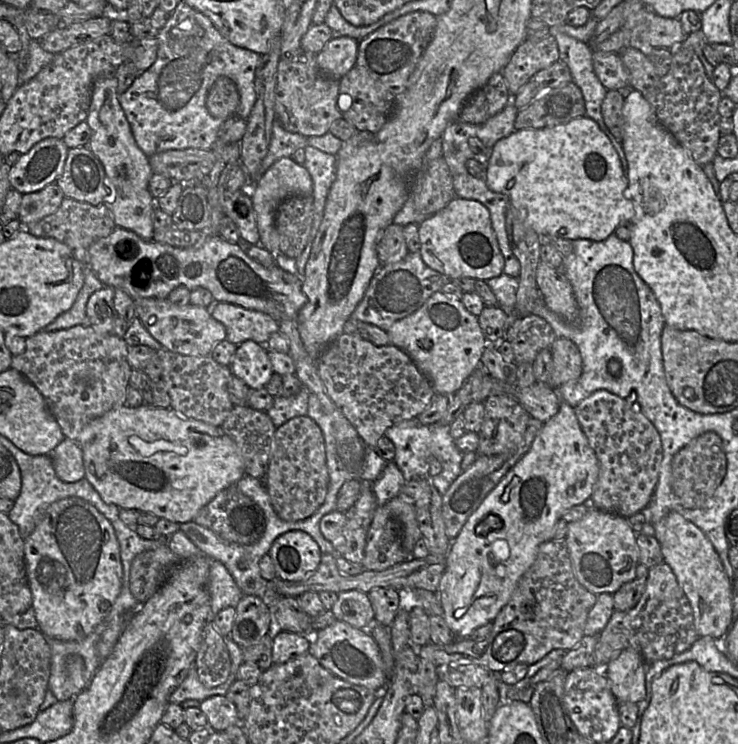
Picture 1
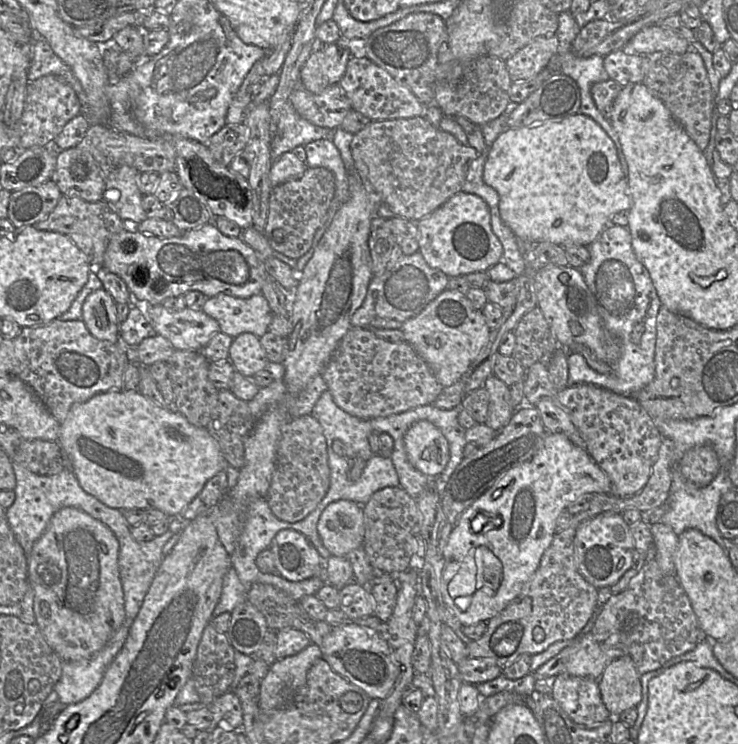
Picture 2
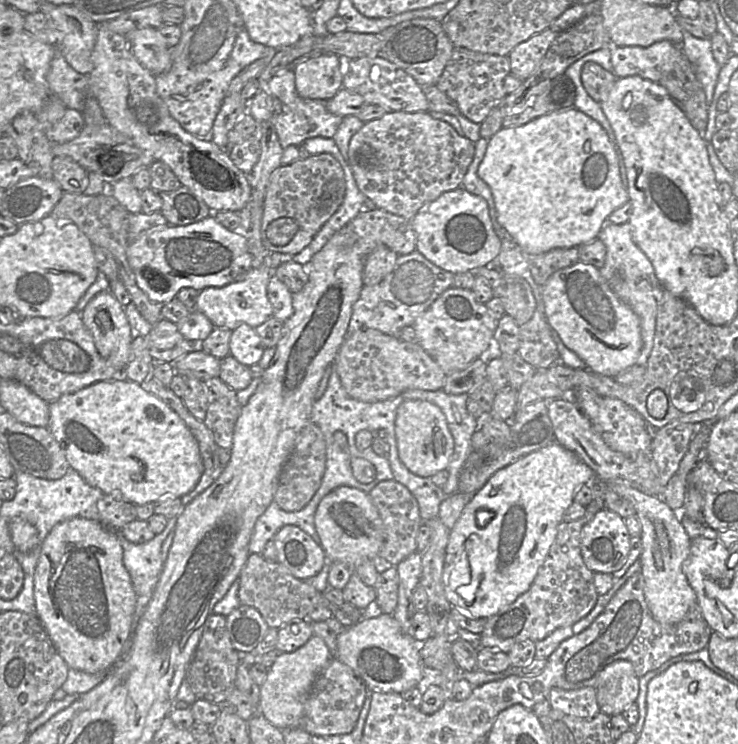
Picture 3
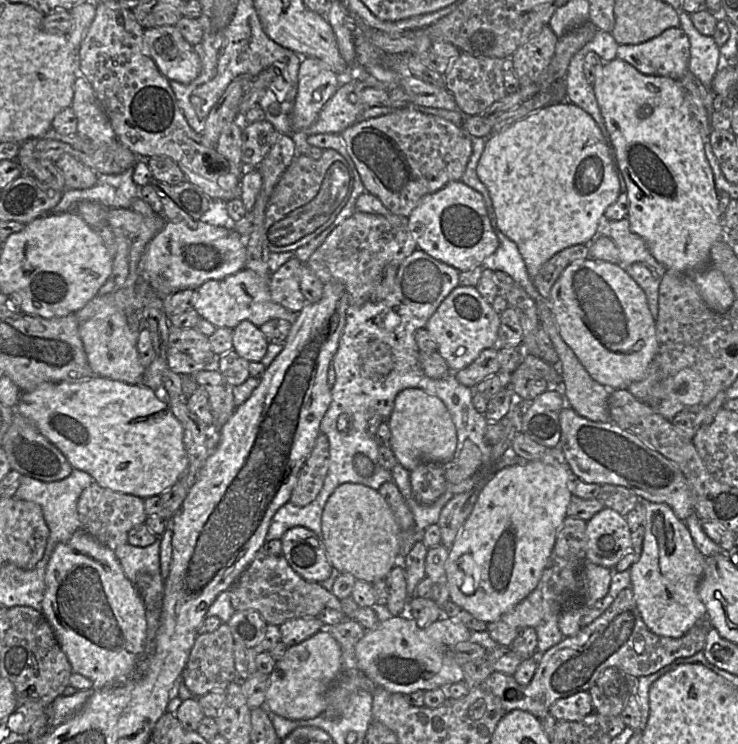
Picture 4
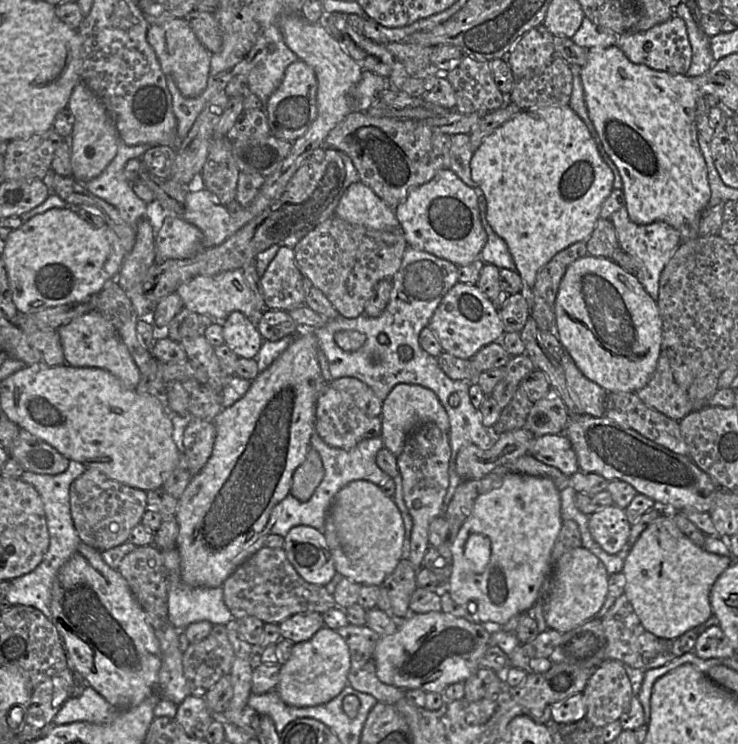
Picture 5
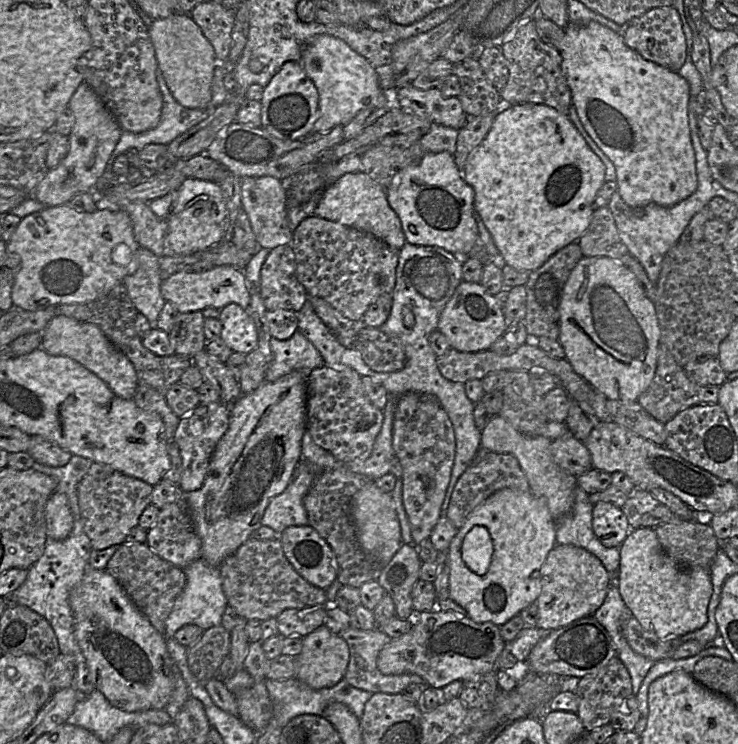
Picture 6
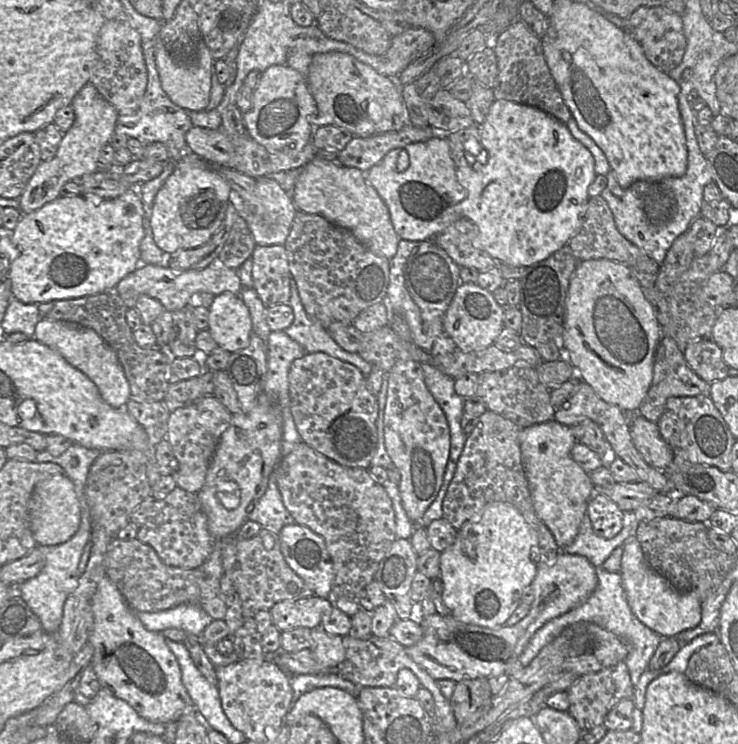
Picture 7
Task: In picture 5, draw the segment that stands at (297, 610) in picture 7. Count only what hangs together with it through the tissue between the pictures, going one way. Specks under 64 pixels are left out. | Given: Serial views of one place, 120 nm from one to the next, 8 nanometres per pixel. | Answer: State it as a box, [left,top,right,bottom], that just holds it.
[279,612,324,643]

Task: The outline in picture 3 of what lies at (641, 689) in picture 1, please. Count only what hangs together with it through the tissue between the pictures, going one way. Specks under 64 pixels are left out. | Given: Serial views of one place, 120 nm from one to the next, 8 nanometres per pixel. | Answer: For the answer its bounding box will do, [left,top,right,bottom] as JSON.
[595,659,639,716]

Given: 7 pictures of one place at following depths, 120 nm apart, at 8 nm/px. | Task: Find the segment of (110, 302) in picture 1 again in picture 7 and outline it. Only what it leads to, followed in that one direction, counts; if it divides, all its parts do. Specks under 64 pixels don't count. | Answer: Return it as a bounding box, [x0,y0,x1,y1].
[34,319,131,408]

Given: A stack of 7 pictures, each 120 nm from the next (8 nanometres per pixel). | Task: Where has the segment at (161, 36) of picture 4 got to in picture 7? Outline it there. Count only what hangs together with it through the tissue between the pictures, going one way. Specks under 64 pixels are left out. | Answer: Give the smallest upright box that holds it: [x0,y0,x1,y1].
[154,38,213,111]

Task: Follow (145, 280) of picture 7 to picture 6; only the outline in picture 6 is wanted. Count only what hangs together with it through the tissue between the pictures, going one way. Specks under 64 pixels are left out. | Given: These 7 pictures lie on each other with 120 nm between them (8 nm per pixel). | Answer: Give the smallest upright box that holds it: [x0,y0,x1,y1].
[160,266,251,313]

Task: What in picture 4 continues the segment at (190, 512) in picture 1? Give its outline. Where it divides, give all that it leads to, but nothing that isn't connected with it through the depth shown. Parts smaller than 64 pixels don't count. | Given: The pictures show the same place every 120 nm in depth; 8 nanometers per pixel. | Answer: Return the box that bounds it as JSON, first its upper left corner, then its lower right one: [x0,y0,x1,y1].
[14,375,189,499]

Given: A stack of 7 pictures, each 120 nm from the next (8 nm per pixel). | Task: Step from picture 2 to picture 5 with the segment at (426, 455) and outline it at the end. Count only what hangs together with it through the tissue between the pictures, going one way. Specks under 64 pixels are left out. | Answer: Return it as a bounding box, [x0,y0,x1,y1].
[380,384,450,457]

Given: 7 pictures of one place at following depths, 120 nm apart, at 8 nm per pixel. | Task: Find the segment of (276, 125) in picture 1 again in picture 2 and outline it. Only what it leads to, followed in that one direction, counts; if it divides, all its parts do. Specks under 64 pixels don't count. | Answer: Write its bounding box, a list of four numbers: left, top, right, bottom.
[272,99,332,163]

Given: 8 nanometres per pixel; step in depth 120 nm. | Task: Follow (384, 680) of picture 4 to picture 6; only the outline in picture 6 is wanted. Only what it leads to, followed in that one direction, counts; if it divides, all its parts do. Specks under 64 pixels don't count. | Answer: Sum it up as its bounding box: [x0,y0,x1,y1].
[377,608,506,689]

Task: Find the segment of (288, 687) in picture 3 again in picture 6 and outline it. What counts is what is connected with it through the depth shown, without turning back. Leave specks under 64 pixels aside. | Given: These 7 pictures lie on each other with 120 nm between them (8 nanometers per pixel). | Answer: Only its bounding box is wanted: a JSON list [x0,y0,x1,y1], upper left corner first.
[295,625,348,690]

